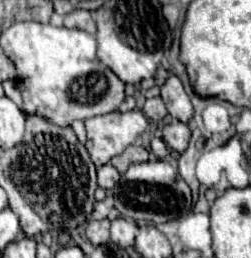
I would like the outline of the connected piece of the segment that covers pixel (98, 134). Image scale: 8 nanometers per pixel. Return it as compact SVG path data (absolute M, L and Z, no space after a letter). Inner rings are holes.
M141 110L129 112L109 112L103 116L93 116L85 120L87 128L87 150L95 166L107 164L113 156L121 154L127 146L135 142L149 126Z

